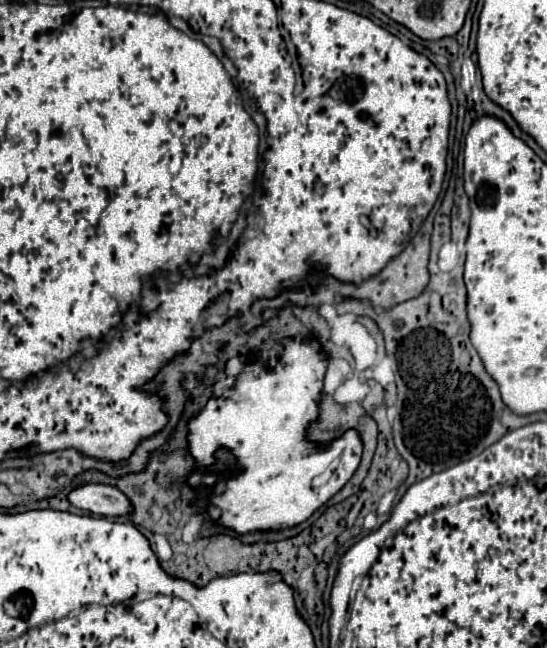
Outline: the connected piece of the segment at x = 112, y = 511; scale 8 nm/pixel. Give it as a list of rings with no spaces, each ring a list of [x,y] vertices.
[[[96,482],[76,486],[68,494],[68,500],[80,510],[90,510],[92,514],[100,514],[108,518],[120,516],[132,510],[130,500],[118,488],[108,484],[96,484]]]

